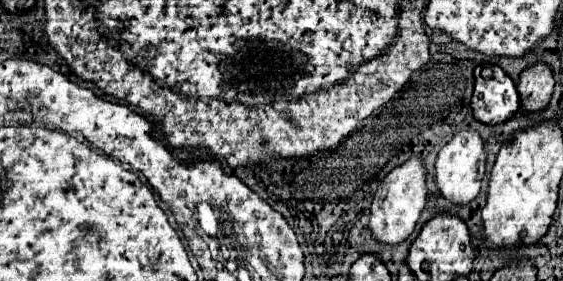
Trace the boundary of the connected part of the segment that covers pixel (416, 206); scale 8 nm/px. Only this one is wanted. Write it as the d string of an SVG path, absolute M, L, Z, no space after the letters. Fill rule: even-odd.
M411 158L405 164L393 168L381 180L381 184L375 192L375 200L371 204L371 220L369 220L369 228L379 242L399 244L413 232L413 228L421 216L421 210L425 208L425 200L427 200L425 178L427 178L427 172L425 172L423 162L419 158Z

